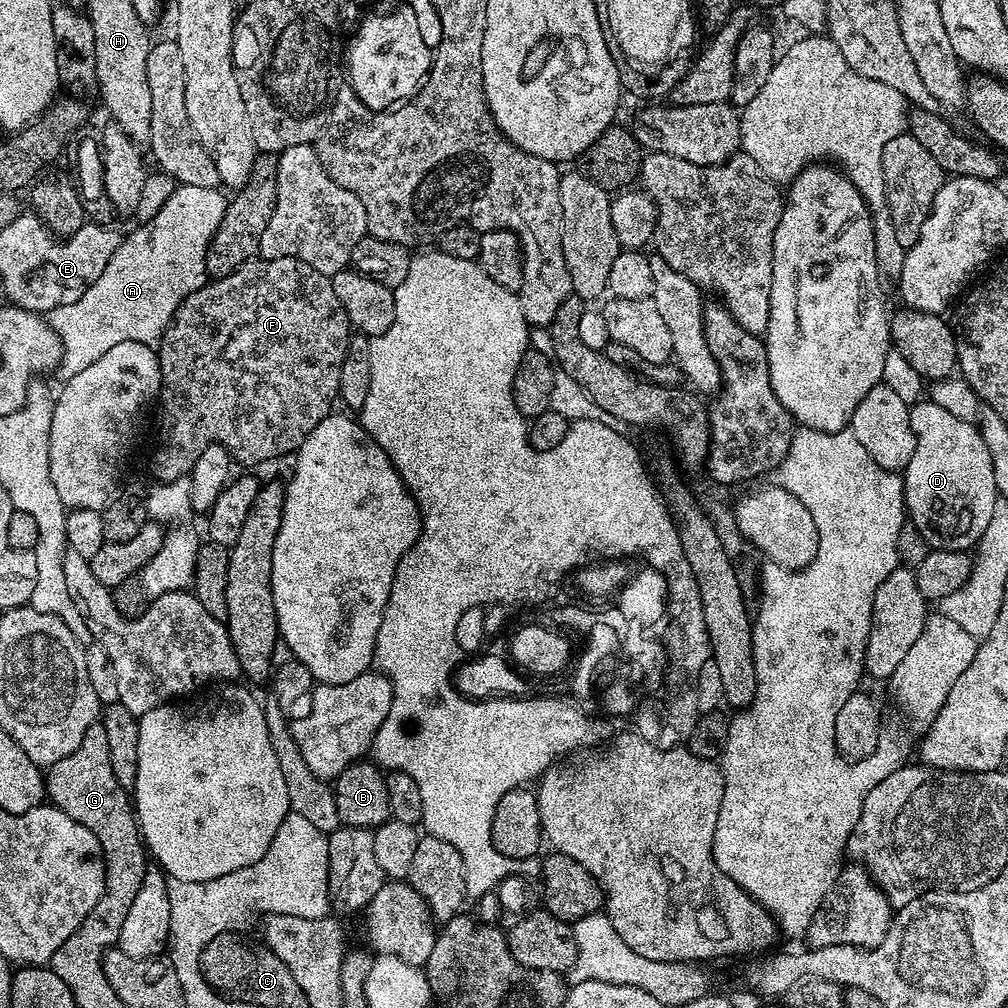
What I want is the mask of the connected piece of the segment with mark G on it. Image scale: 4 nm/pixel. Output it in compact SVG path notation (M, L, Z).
M103 723L91 724L86 734L82 734L82 742L78 750L74 750L74 754L66 754L66 758L50 765L46 772L46 796L51 807L62 810L62 814L86 826L86 830L90 830L90 834L94 834L94 838L98 838L100 843L104 855L104 893L102 898L98 898L94 910L90 910L85 921L88 924L90 960L101 960L105 950L119 945L122 922L126 922L126 914L134 902L134 894L138 894L138 889L142 886L142 878L150 867L150 856L140 835L140 825L136 823L133 801L125 788L118 786L118 778L114 778L114 770L110 770L110 746L106 742Z

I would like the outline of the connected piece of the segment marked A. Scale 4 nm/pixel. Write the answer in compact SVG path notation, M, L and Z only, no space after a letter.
M180 184L173 187L170 198L154 214L154 218L143 221L129 236L125 235L120 245L114 250L106 270L90 285L76 302L60 304L47 313L46 319L60 339L60 363L54 369L61 381L74 378L81 370L86 370L90 362L98 362L110 346L118 346L118 342L142 342L155 345L163 336L168 324L176 313L177 306L191 292L197 292L206 283L206 254L212 241L212 235L224 217L226 196L219 187L190 186Z

